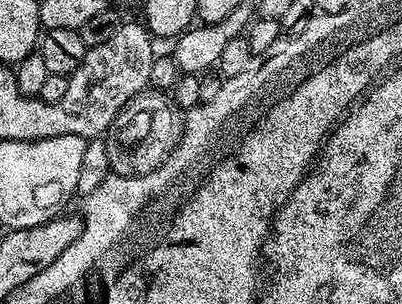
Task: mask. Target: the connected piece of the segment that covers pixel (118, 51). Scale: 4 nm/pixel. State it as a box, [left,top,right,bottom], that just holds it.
[49,26,155,140]

